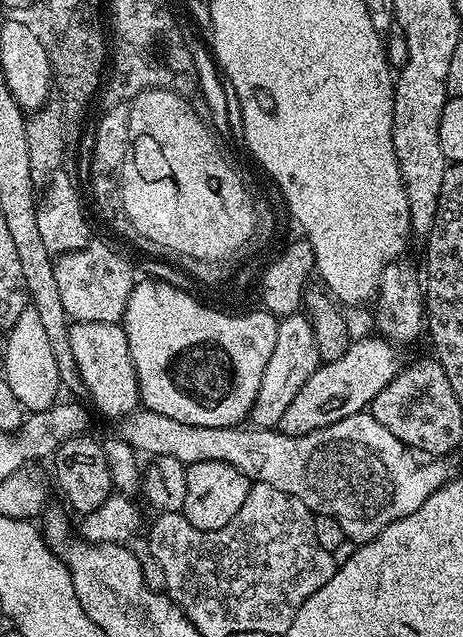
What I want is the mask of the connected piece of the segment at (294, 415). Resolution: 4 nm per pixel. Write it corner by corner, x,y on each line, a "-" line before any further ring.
381,337
373,338
351,342
344,357
319,365
316,373
300,385
300,393
292,397
292,405
284,409
284,417
280,417
277,430
286,435
307,435
336,421
344,421
344,417
365,412
376,393
390,384
400,370
395,346

